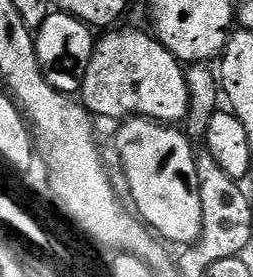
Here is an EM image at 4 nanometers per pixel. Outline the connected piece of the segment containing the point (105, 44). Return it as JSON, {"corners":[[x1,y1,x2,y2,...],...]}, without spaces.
{"corners":[[110,30,96,40,87,73,81,82,80,102,94,117,124,121,134,117,177,125,188,116,186,68,148,30]]}

